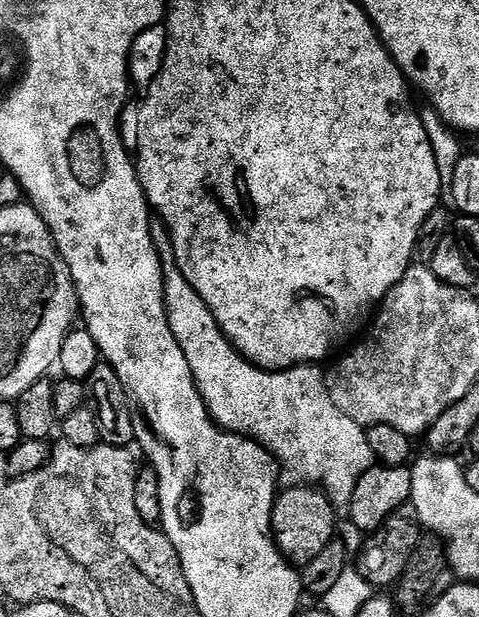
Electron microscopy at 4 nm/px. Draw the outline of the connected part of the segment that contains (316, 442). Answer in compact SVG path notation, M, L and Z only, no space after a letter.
M159 220L150 221L149 231L153 234L153 242L157 245L157 253L161 255L162 274L165 277L163 280L163 292L165 293L167 320L169 321L171 332L175 336L175 340L179 342L179 348L183 348L183 356L187 358L187 368L193 373L193 380L197 385L197 392L202 401L205 402L205 408L209 415L213 417L214 422L216 422L221 429L230 430L232 434L243 434L247 438L252 438L253 441L260 444L263 449L268 450L279 463L279 478L282 483L288 484L289 486L312 484L314 487L320 488L323 491L325 497L333 503L338 511L348 511L351 492L355 492L355 484L359 484L359 476L363 476L363 472L367 472L375 465L375 459L371 452L371 444L367 444L367 436L365 435L366 427L361 426L355 420L351 420L351 416L339 412L339 408L335 408L335 404L329 395L329 389L325 386L326 371L322 369L320 365L306 364L303 366L292 366L290 370L260 370L259 367L252 366L252 364L228 342L225 338L225 333L219 328L219 324L215 320L211 308L207 308L207 304L203 304L199 292L195 292L195 288L191 288L191 284L187 284L187 276L183 276L183 272L179 272L177 261L169 244L169 233L165 225Z

